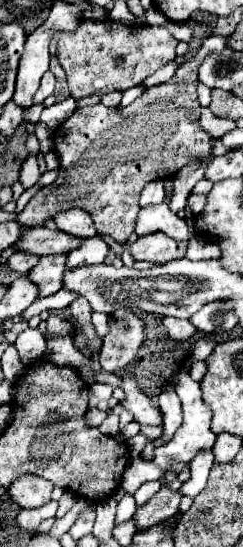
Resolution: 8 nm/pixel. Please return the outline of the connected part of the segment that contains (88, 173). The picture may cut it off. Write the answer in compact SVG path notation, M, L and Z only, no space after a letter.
M207 37L197 55L183 63L169 83L145 89L129 107L105 107L101 103L79 107L53 133L61 165L57 181L43 187L17 215L17 221L23 227L41 227L55 213L81 207L91 215L101 235L117 243L127 241L137 223L139 195L145 183L173 177L181 165L205 161L211 155L211 135L199 125L197 69L209 53L221 53L223 49L227 49L227 37Z

